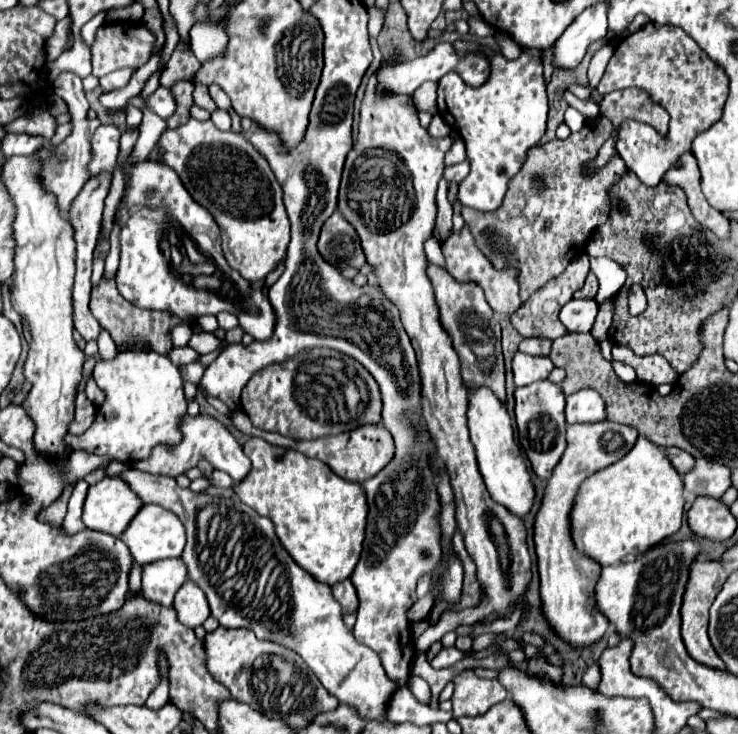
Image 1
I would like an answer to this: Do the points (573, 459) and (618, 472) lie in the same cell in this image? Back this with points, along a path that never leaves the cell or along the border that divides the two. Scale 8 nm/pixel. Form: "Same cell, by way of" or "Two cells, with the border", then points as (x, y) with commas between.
Two cells, with the border (576, 543), (572, 538), (570, 514), (574, 507), (576, 496), (580, 491), (580, 486), (592, 474), (621, 460), (634, 447), (639, 435)

